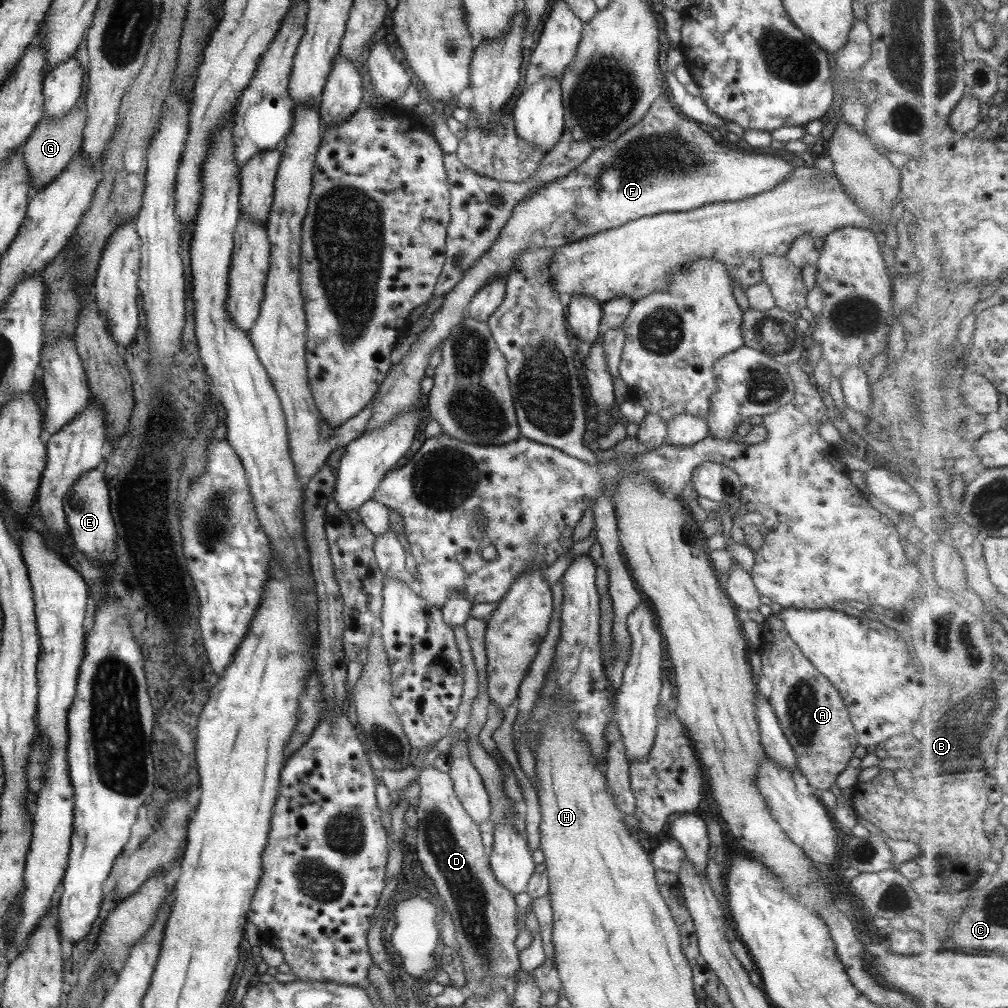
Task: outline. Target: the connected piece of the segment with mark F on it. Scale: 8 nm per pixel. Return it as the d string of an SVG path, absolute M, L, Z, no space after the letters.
M660 95L651 104L648 112L631 126L631 129L624 131L614 142L609 142L603 149L592 150L589 157L575 166L563 176L548 182L539 187L527 200L519 201L514 207L503 226L499 231L493 244L463 273L459 282L452 286L452 289L443 297L443 303L431 317L430 325L417 337L417 341L411 344L409 354L401 357L397 364L392 365L375 396L370 400L371 417L365 424L364 432L375 430L383 424L389 424L399 412L411 410L418 404L422 397L419 391L419 382L425 376L424 370L428 366L431 350L438 350L443 338L449 334L451 326L463 320L465 314L463 308L479 290L479 286L485 286L491 276L507 276L507 270L511 268L511 262L515 262L515 256L527 246L531 248L555 248L570 242L576 242L581 238L589 237L603 230L613 229L622 226L624 223L653 216L660 213L687 212L700 206L715 202L735 202L755 196L785 181L785 177L795 170L789 162L775 156L763 154L744 154L742 150L733 151L723 148L714 138L709 138L697 123L687 119L677 108L673 108L664 95Z

